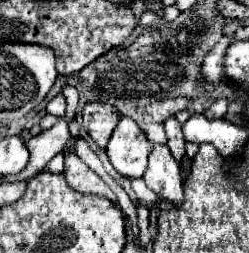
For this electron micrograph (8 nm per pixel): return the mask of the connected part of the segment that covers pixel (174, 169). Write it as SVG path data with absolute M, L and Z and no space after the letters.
M153 146L143 180L157 194L159 200L171 202L173 206L183 204L181 168L167 146Z

